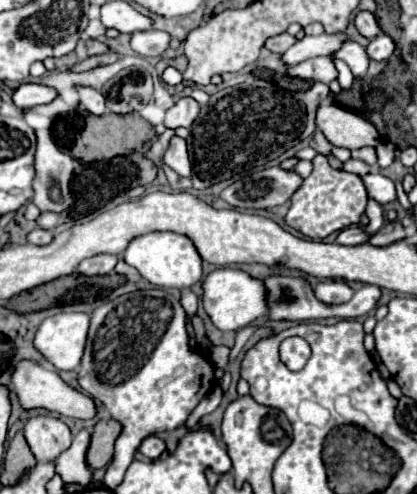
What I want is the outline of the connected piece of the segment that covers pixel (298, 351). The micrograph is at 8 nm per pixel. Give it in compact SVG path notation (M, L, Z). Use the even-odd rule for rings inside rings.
M286 338L280 344L280 358L290 370L304 368L304 364L308 362L308 356L310 356L310 348L308 348L308 342L304 342L302 338Z

